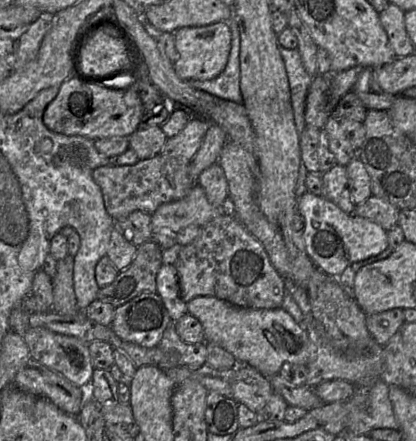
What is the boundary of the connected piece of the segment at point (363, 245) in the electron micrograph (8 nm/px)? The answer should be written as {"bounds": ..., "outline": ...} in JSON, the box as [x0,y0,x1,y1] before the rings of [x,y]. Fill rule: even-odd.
{"bounds":[297,192,388,278],"outline":[[[306,192],[298,197],[297,209],[304,221],[306,252],[324,273],[338,278],[346,268],[383,252],[388,247],[387,231],[380,225],[343,212],[328,199]]]}

